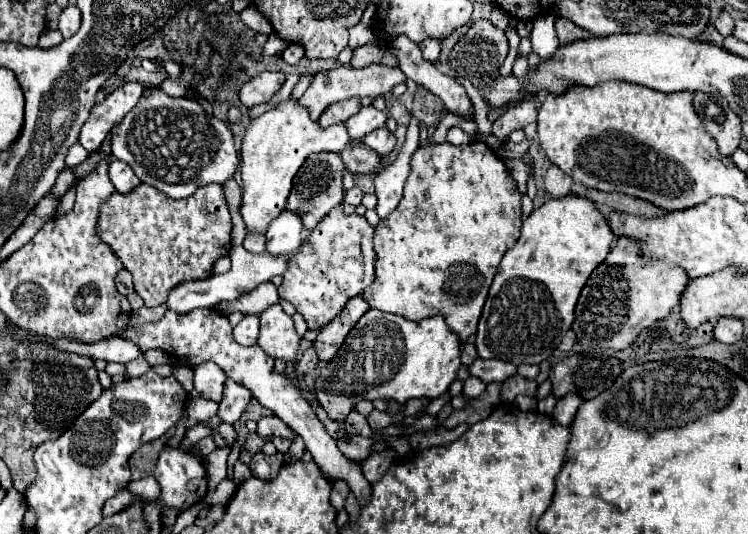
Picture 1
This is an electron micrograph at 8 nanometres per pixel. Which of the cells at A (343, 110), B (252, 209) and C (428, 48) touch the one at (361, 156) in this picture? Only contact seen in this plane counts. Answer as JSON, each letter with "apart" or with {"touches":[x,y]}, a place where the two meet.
{"A":"apart","B":{"touches":[346,146]},"C":"apart"}

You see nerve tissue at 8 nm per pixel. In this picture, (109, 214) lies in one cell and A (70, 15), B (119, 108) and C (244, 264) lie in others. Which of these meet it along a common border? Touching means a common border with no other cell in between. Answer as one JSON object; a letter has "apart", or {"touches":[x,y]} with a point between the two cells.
{"A":"apart","B":"apart","C":{"touches":[183,282]}}

